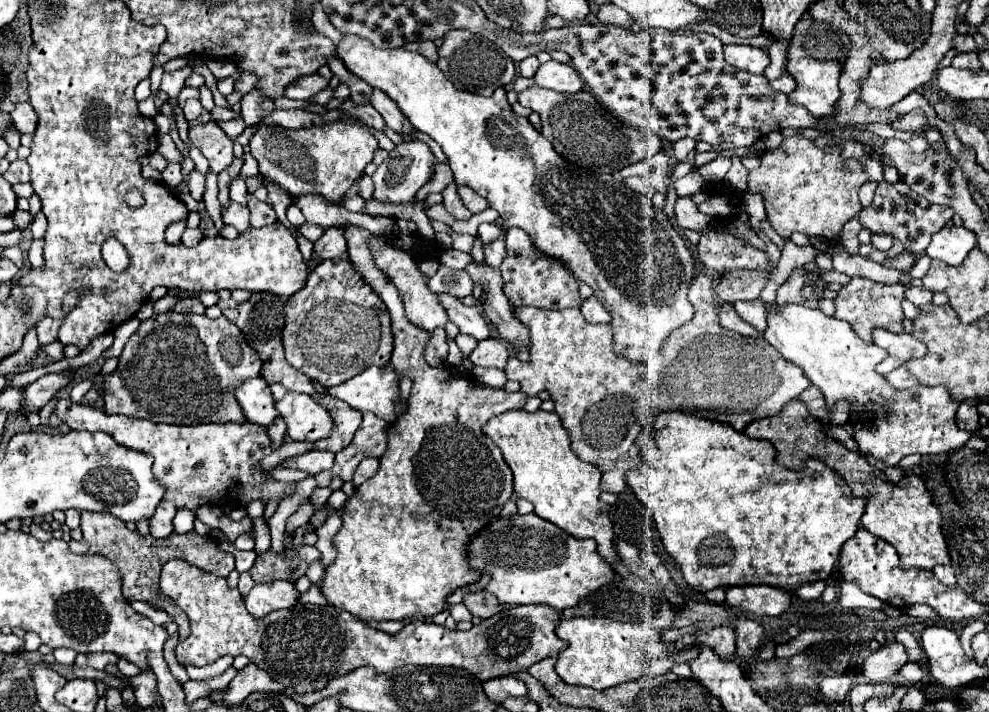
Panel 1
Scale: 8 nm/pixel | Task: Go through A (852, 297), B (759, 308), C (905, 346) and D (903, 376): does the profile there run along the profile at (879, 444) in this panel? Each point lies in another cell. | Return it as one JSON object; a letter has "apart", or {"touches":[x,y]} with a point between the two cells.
{"A":{"touches":[853,330]},"B":{"touches":[766,321]},"C":{"touches":[881,361]},"D":{"touches":[896,388]}}

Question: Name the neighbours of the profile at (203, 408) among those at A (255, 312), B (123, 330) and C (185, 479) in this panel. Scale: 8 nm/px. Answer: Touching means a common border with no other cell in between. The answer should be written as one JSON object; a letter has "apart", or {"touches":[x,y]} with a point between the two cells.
{"A":{"touches":[245,341]},"B":{"touches":[123,347]},"C":{"touches":[170,423]}}

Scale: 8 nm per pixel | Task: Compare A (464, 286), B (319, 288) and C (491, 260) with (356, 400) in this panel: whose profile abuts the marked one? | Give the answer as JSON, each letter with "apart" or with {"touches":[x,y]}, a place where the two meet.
{"A":"apart","B":{"touches":[358,373]},"C":"apart"}

